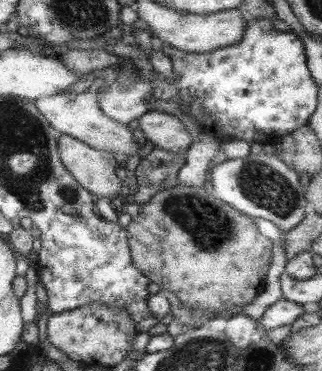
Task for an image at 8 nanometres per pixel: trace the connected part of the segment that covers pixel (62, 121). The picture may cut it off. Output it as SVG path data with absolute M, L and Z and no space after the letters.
M95 79L86 92L78 94L61 92L56 93L56 95L50 95L50 97L38 97L33 102L38 111L44 115L46 121L49 121L49 124L53 126L57 134L76 138L77 141L84 142L85 145L96 150L123 153L125 156L137 155L141 158L142 154L138 154L139 145L135 143L132 131L129 130L128 126L112 120L98 108L96 93L98 93L98 87L101 84L100 79Z

